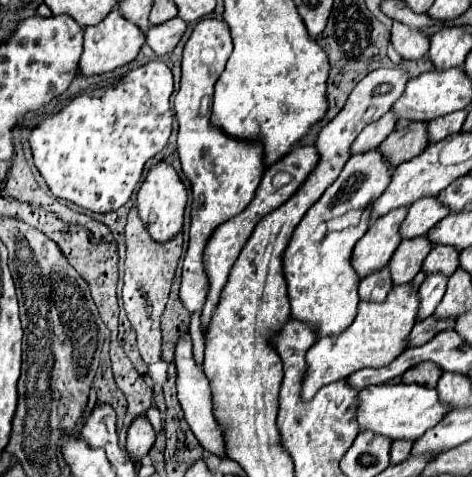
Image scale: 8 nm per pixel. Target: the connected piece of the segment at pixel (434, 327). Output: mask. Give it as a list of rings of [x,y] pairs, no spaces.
[[[428,317],[420,323],[414,325],[414,329],[410,331],[408,335],[408,347],[418,347],[418,345],[424,345],[428,343],[436,333],[444,331],[444,329],[452,329],[454,327],[454,321],[446,319],[446,321],[436,321],[434,317]]]

